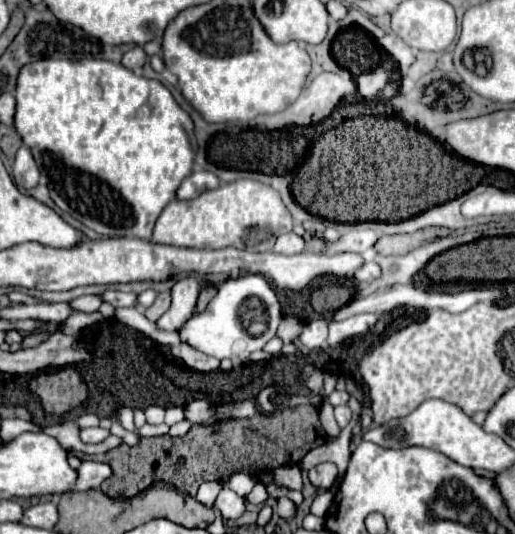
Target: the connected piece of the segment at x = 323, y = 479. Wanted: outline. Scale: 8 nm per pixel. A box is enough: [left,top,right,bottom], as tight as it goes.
[309,463,337,489]

